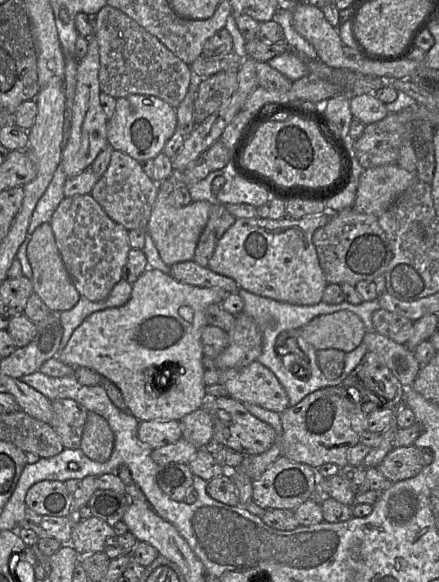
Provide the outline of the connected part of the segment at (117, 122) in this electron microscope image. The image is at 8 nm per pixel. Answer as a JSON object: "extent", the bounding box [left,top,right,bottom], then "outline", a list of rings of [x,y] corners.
{"extent":[107,94,177,161],"outline":[[[131,94],[116,99],[115,112],[107,122],[108,144],[136,161],[154,160],[177,128],[175,108],[162,99],[142,94]]]}

